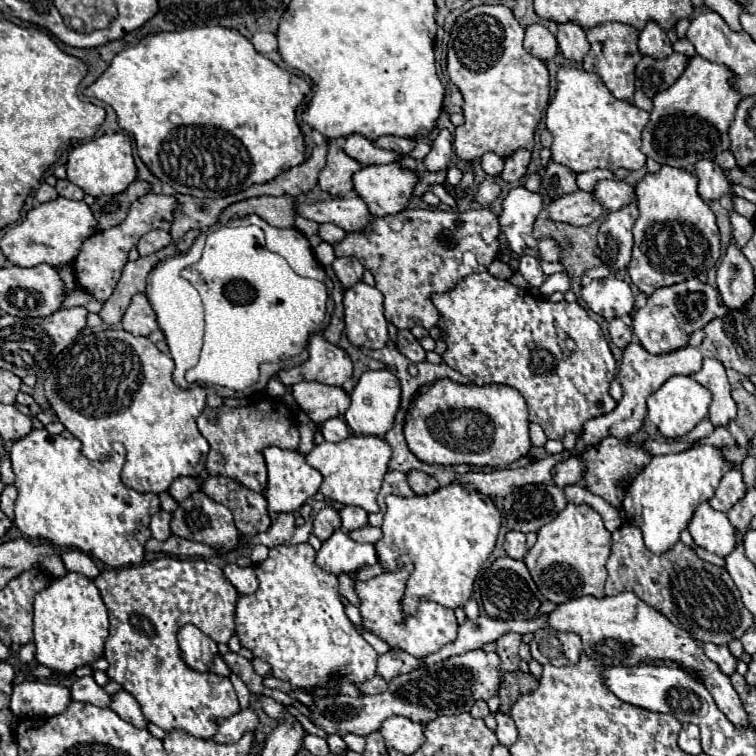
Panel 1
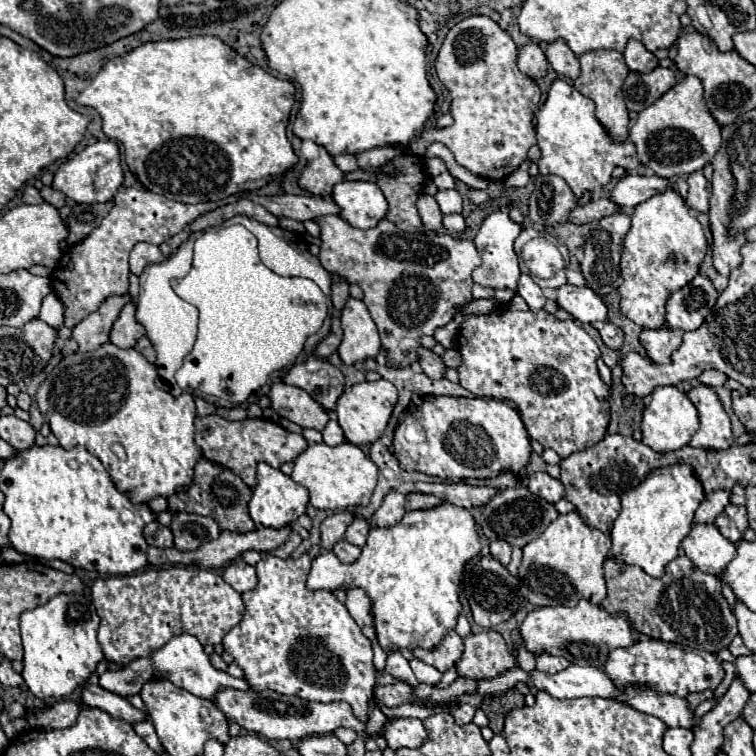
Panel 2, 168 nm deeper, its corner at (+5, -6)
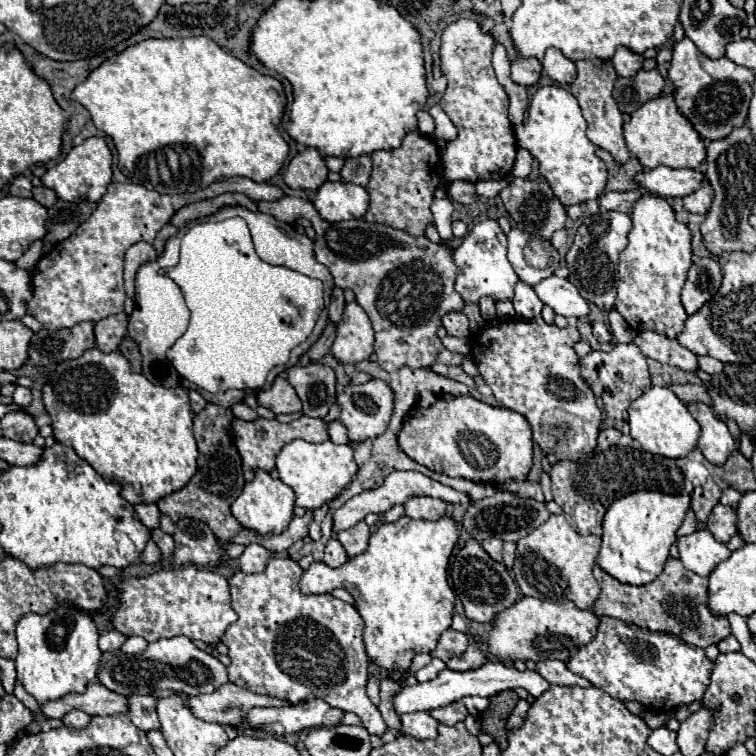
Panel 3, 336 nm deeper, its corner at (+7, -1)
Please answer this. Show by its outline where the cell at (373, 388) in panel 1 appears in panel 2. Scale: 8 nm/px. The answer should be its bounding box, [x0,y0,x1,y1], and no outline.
[336,379,398,447]

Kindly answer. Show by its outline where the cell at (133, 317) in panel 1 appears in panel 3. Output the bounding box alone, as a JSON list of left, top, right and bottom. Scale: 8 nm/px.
[94,312,128,352]

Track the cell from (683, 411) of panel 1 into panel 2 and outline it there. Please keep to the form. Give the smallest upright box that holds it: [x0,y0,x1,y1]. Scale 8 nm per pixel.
[640,387,698,453]

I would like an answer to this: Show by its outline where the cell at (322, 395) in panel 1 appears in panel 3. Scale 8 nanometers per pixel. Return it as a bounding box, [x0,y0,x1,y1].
[256,378,302,414]

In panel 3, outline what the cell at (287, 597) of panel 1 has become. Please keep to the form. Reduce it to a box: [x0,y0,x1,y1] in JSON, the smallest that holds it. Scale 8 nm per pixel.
[222,556,388,736]

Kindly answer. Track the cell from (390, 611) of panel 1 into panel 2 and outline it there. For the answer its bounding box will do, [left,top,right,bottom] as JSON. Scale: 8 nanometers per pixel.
[410,659,442,685]

